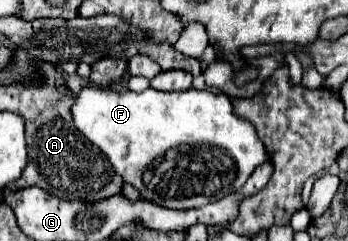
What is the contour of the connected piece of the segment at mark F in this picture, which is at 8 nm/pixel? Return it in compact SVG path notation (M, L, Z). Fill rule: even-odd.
M87 85L81 89L81 95L77 95L71 113L75 127L91 143L101 147L115 171L135 189L139 189L141 197L169 209L193 209L219 201L227 193L239 191L249 179L249 175L255 171L255 167L269 159L265 145L257 137L255 127L249 121L237 117L233 113L231 99L219 91L189 89L181 93L165 93L147 89L143 93L115 93L109 87ZM167 149L181 149L183 155L165 157Z

